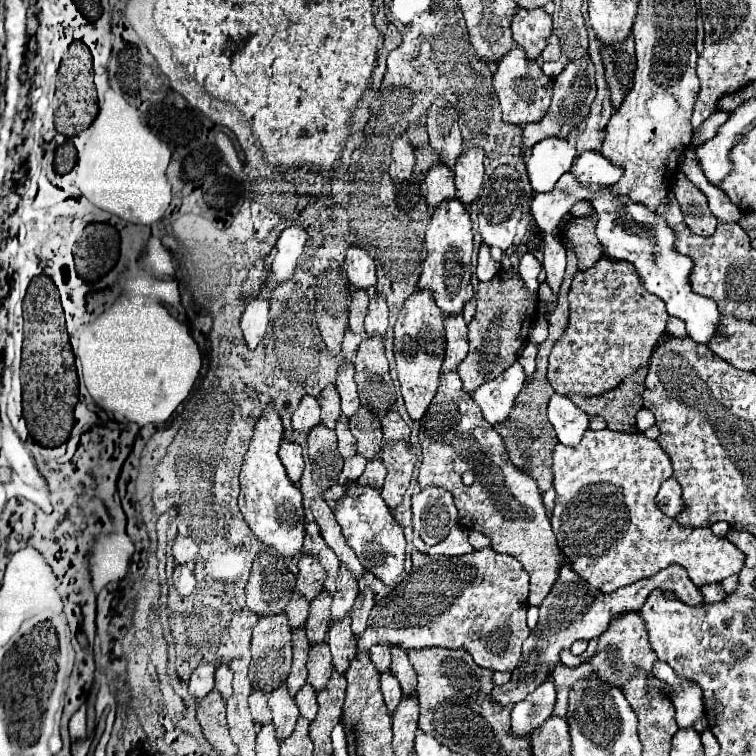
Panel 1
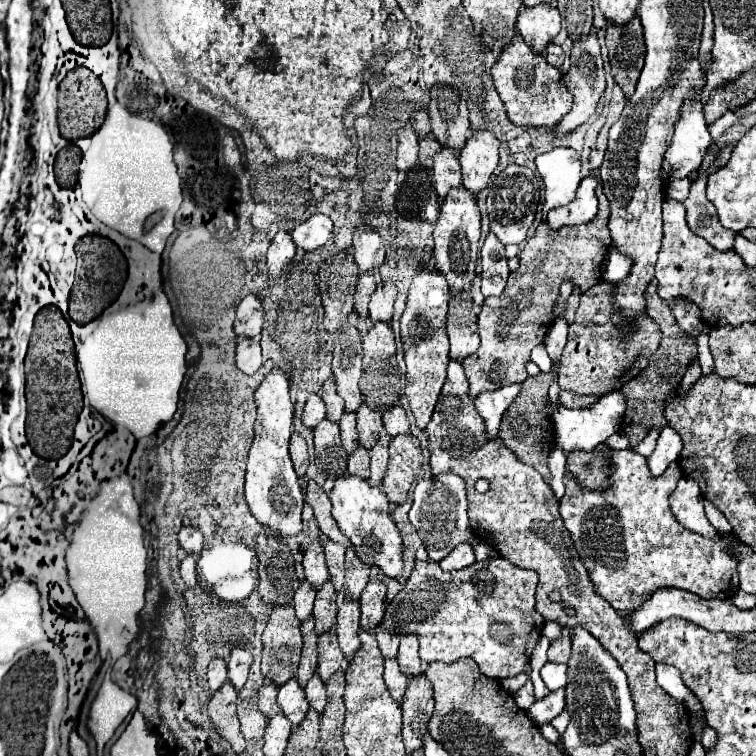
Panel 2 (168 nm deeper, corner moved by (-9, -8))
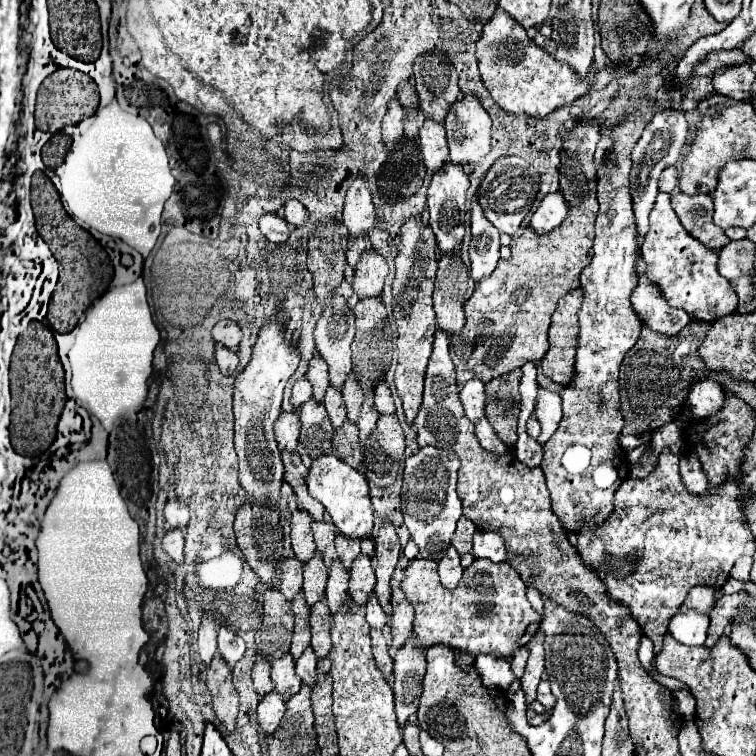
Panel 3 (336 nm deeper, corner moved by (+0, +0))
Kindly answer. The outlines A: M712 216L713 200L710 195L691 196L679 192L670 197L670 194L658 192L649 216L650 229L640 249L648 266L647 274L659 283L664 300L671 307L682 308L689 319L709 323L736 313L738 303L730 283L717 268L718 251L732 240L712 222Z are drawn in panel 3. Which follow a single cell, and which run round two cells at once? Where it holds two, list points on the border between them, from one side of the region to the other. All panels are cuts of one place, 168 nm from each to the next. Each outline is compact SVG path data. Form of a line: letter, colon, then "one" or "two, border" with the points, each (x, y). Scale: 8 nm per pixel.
A: two, border (670, 197), (670, 205), (680, 224), (708, 249), (717, 251)

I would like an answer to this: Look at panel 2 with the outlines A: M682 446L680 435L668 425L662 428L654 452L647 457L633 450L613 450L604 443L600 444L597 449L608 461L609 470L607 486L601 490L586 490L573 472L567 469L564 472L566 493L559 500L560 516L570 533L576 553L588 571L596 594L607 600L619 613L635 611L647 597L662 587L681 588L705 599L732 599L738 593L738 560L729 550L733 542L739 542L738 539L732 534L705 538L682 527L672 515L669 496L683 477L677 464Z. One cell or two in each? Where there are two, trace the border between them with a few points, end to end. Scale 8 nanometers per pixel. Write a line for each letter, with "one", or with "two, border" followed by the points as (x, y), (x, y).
A: two, border (647, 457), (647, 466), (653, 475), (659, 475), (673, 460), (676, 461)

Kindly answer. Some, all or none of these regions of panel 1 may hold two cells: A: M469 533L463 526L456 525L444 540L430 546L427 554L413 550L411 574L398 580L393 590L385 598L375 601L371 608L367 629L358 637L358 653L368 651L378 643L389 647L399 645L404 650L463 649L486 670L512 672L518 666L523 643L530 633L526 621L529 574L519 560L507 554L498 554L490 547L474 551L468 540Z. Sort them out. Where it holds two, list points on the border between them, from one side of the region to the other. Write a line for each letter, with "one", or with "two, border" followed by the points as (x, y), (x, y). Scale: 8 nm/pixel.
A: two, border (474, 551), (455, 556), (427, 553)

